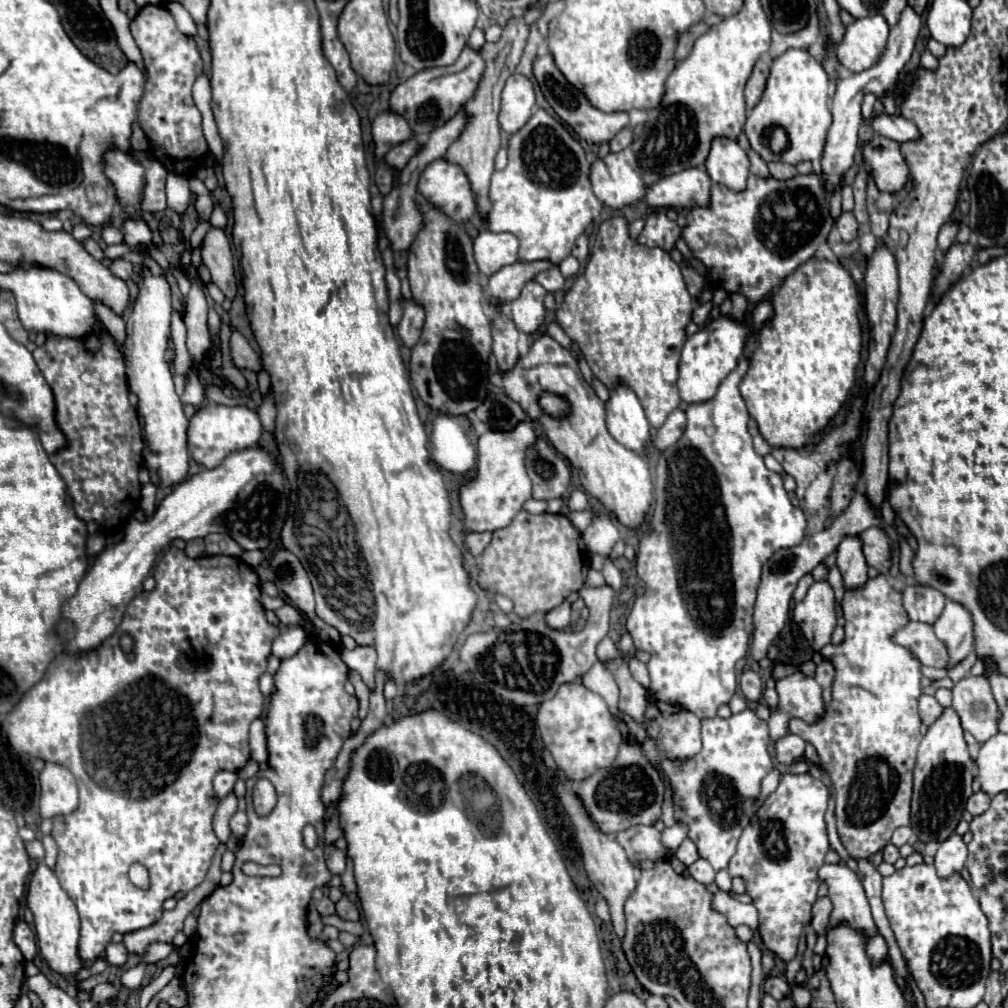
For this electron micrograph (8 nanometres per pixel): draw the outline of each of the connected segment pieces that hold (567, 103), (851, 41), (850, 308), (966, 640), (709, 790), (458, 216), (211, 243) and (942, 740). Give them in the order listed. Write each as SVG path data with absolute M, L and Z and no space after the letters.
M538 56L538 58L534 60L534 64L532 64L532 74L534 74L534 80L536 80L536 84L540 86L542 94L546 96L546 102L552 106L552 110L554 110L566 124L570 124L570 126L574 128L574 132L576 132L582 140L586 140L588 144L610 142L612 136L614 136L618 130L622 130L624 126L630 124L626 112L606 114L606 112L596 110L596 108L586 100L586 96L584 96L580 90L576 90L576 88L562 76L562 72L556 68L552 56Z
M880 14L854 20L850 26L846 26L844 40L836 46L840 64L850 72L862 72L870 68L880 58L888 32L890 26Z
M812 258L792 272L770 298L774 316L758 332L758 346L750 356L750 366L740 380L740 394L750 416L758 422L764 440L778 448L802 448L812 434L826 428L830 418L840 410L850 388L854 386L856 366L860 362L862 332L856 318L858 292L850 272L838 262Z
M948 600L942 616L934 624L934 632L948 650L948 670L960 664L972 652L972 616L962 604Z
M744 710L740 714L732 714L728 720L712 718L702 720L702 750L688 762L670 762L664 758L664 754L658 750L654 740L648 740L642 744L642 750L650 758L650 762L660 768L672 782L672 796L674 796L674 808L676 808L676 820L684 820L690 828L688 838L696 842L698 854L706 858L712 868L726 870L732 854L736 852L736 842L750 822L750 816L754 814L754 800L760 794L760 782L762 778L772 770L772 760L768 754L768 724L756 716L752 710Z
M444 158L434 160L432 164L426 166L426 170L420 174L420 180L418 180L418 192L436 208L440 208L450 218L454 218L456 222L466 222L476 214L476 194L470 188L466 172L458 164L452 164Z
M218 228L208 230L208 234L204 236L202 262L210 270L212 282L224 292L228 300L234 300L238 286L236 286L236 276L234 276L232 250L230 250L224 230L218 230Z
M946 708L944 714L928 728L920 748L914 768L914 796L912 796L912 830L920 842L944 842L954 834L962 812L966 810L966 800L972 796L976 764L970 758L968 746L962 736L960 718L952 708Z

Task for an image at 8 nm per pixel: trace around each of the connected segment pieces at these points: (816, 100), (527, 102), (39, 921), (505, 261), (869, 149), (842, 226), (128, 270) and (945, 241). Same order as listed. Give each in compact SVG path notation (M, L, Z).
M786 50L782 56L774 58L766 90L760 102L746 118L744 134L748 136L752 150L756 150L764 160L768 160L766 154L770 152L772 156L772 150L766 150L766 134L770 134L770 128L782 126L788 134L788 148L778 154L782 162L798 164L802 160L812 162L820 160L826 142L826 130L830 128L832 122L828 100L830 100L830 82L822 64L814 60L806 50Z
M512 74L502 90L500 128L508 134L518 132L534 112L534 88L522 74Z
M44 862L38 864L34 870L30 884L28 884L28 908L34 914L34 926L36 926L36 938L38 938L38 948L48 962L48 966L66 978L70 978L74 972L82 968L82 962L78 958L78 930L80 930L80 916L76 910L76 904L72 904L72 898L68 892L58 882L56 872L46 866Z
M480 230L474 240L474 258L478 270L484 276L492 276L502 266L514 264L518 260L518 238L512 234L496 234L490 230Z
M880 134L862 146L862 162L880 192L896 192L906 184L908 166L900 154L900 144Z
M842 212L840 218L836 220L836 230L840 232L844 242L856 240L856 236L858 236L858 222L856 222L854 214L852 212Z
M114 260L112 266L110 266L110 272L122 280L128 280L130 274L132 274L132 264L130 262L124 262L124 260Z
M948 222L948 224L942 226L940 236L938 236L938 248L940 248L940 252L944 252L956 240L956 232L958 232L958 224L956 222Z

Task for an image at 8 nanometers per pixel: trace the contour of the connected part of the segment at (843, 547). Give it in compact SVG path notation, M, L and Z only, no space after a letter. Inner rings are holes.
M846 536L840 544L838 544L838 568L840 574L844 578L844 588L846 590L856 590L856 588L864 588L866 580L868 580L868 566L864 560L864 554L860 550L860 540L858 536Z

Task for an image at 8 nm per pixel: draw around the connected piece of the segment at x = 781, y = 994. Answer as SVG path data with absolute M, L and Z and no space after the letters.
M768 976L768 978L764 980L764 992L768 992L770 996L774 996L778 1002L784 1000L784 998L792 998L792 988L788 986L786 978Z

